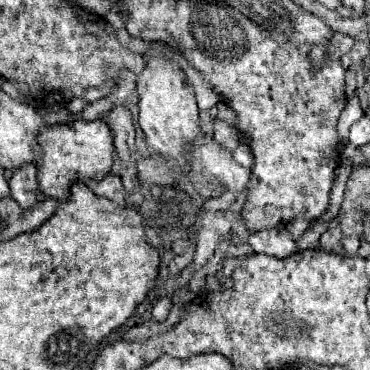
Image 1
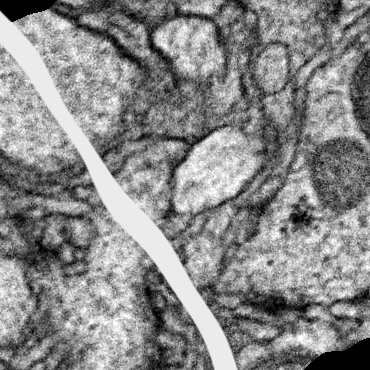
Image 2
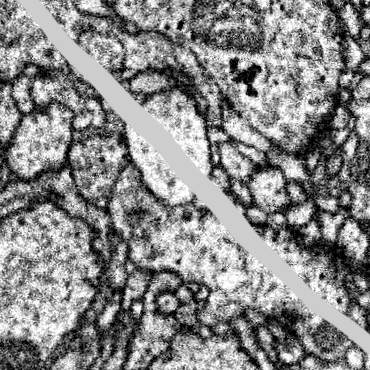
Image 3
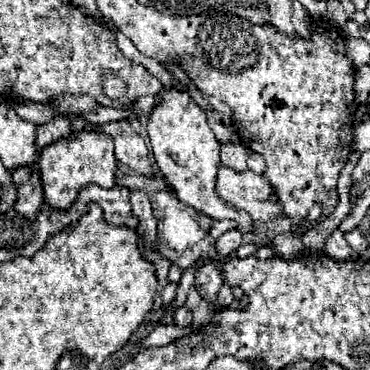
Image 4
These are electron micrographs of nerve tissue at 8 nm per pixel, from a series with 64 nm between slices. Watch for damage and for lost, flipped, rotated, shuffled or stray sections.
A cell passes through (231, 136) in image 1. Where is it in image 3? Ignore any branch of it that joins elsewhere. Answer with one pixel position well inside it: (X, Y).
(239, 167)

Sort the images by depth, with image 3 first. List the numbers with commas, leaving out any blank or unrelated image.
3, 2, 4, 1

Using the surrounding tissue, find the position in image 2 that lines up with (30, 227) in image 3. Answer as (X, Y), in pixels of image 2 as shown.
(101, 64)

